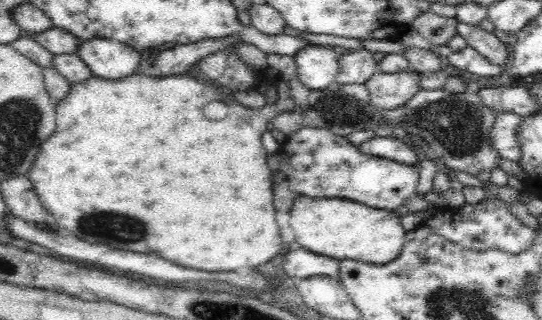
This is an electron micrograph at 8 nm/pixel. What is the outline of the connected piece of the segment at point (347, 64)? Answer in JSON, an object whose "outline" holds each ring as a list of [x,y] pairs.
{"outline":[[[361,48],[341,56],[339,64],[341,68],[335,84],[365,84],[379,70],[379,62],[375,62],[373,54]]]}

